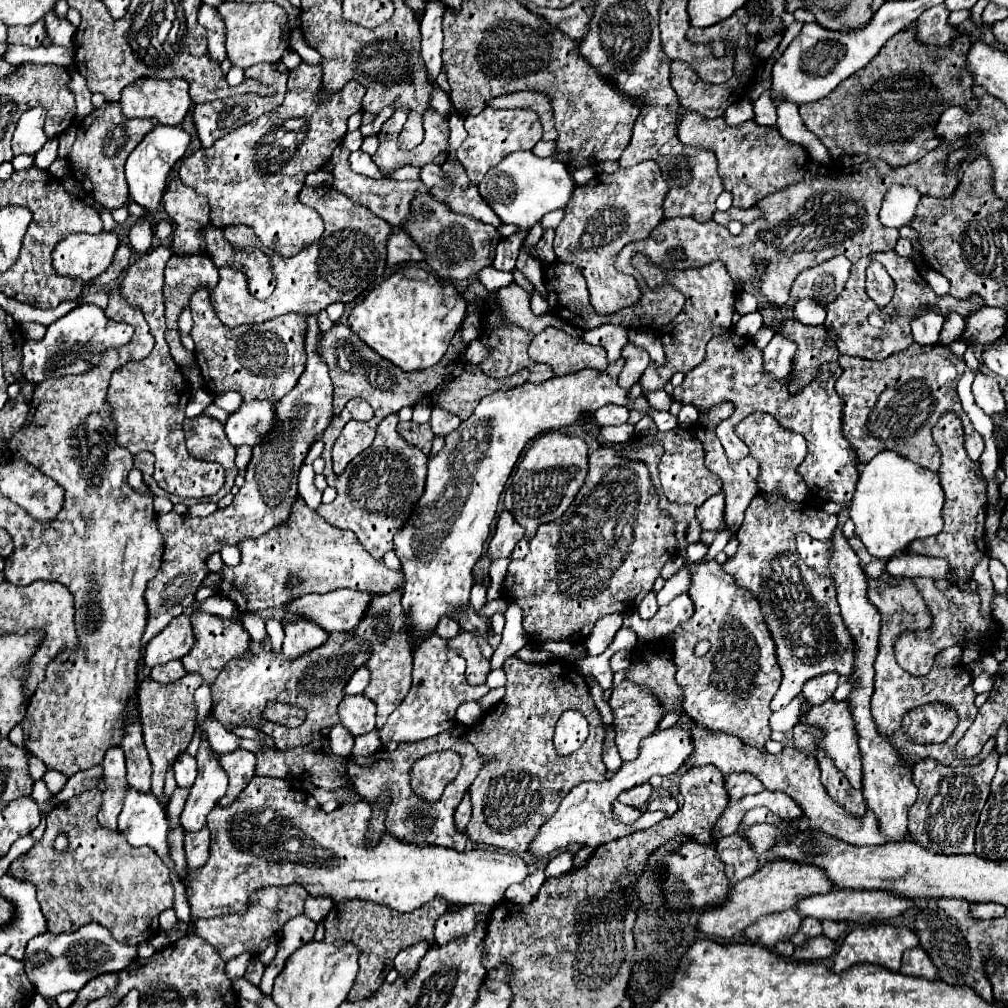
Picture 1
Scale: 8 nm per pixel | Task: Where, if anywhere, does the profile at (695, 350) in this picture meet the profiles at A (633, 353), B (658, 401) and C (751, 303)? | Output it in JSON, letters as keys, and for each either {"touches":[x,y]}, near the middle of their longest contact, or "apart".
{"A":{"touches":[644,371]},"B":{"touches":[654,391]},"C":{"touches":[735,301]}}

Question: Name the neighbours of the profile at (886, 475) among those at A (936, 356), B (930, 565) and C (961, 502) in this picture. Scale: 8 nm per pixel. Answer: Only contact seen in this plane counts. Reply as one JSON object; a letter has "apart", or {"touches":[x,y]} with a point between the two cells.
{"A":{"touches":[904,456]},"B":{"touches":[896,553]},"C":{"touches":[941,514]}}

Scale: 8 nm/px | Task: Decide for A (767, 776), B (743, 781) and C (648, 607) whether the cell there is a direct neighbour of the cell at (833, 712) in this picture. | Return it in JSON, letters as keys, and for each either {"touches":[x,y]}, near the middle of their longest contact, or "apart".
{"A":{"touches":[801,751]},"B":"apart","C":"apart"}

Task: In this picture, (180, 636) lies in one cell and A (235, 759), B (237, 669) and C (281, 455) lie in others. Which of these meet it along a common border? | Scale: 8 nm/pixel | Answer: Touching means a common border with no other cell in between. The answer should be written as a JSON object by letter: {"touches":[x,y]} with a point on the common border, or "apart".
{"A":"apart","B":"apart","C":{"touches":[161,630]}}

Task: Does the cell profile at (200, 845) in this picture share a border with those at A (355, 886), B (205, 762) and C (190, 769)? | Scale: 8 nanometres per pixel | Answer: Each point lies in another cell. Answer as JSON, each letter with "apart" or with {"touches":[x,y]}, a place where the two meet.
{"A":{"touches":[209,850]},"B":{"touches":[195,831]},"C":"apart"}

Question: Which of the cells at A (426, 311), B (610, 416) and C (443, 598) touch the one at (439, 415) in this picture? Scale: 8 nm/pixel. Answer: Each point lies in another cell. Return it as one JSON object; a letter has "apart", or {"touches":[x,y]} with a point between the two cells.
{"A":"apart","B":"apart","C":{"touches":[454,430]}}

